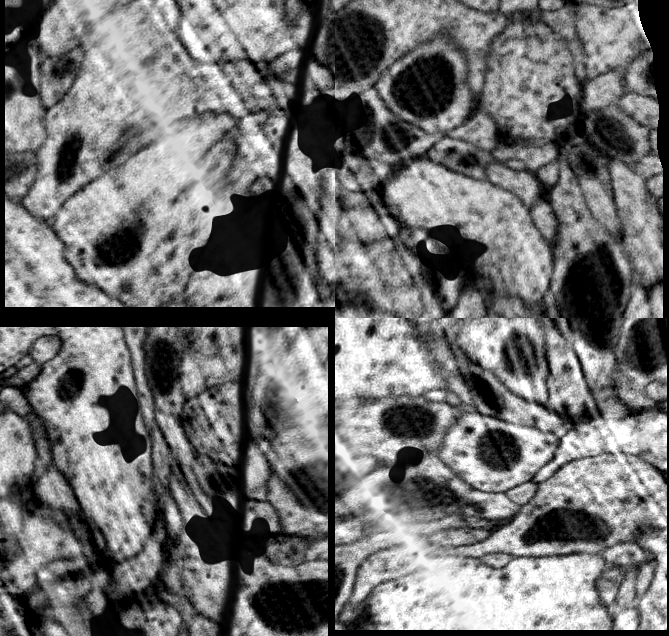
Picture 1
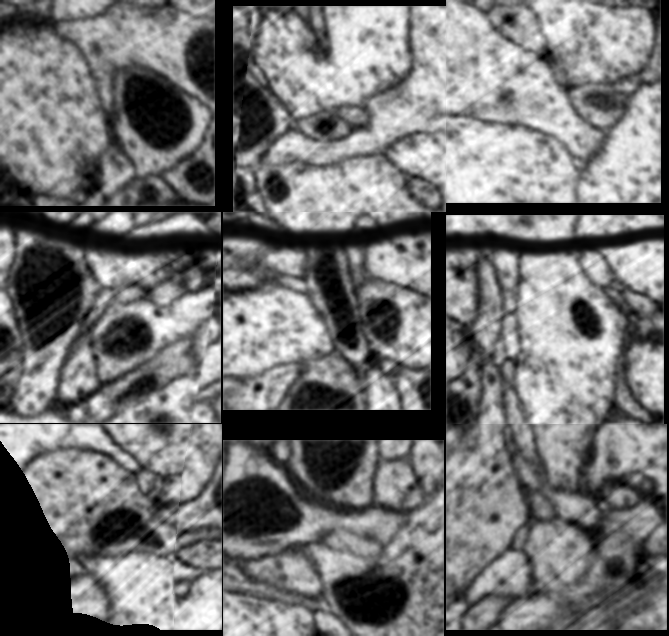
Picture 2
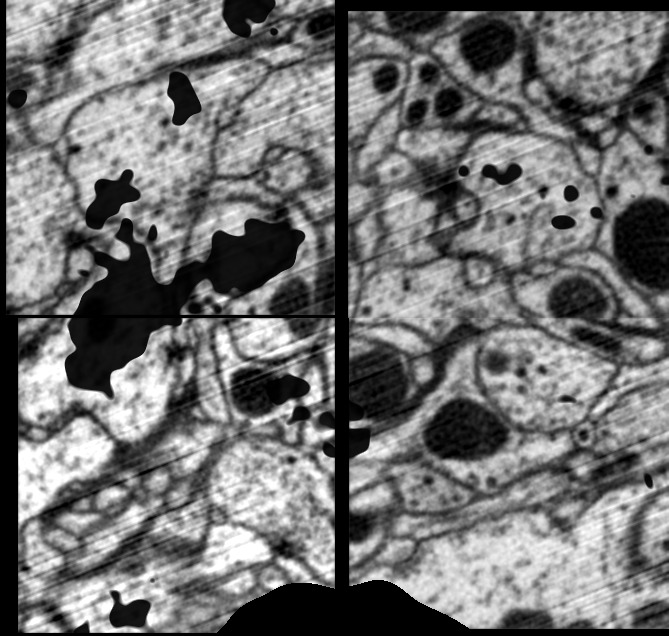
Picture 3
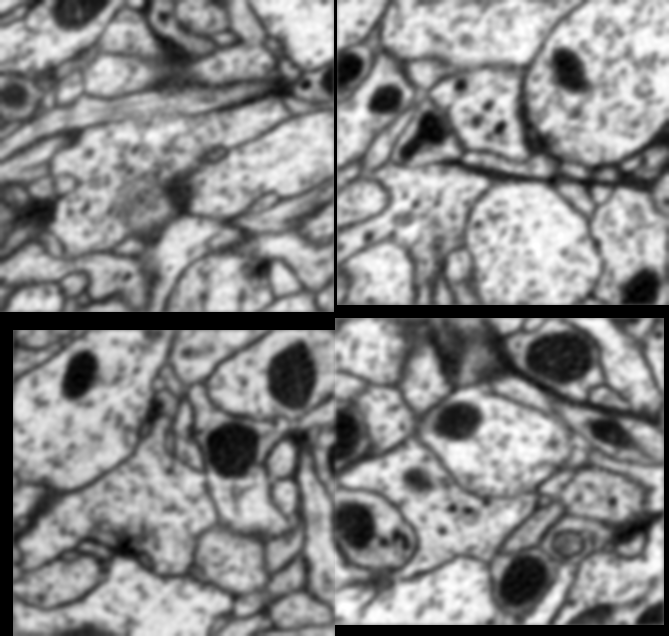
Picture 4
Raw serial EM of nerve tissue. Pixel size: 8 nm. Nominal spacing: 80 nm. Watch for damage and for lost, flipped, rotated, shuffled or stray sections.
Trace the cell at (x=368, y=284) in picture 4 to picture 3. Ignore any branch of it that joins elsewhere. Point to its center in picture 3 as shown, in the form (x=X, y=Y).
(x=410, y=218)

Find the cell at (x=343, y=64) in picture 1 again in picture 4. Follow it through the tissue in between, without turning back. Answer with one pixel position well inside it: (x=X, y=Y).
(x=509, y=32)

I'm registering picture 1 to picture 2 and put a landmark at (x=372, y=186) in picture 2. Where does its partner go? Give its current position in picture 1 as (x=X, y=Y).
(x=263, y=138)

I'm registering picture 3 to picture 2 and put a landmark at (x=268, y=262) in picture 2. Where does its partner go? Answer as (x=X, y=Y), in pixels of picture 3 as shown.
(x=403, y=229)

